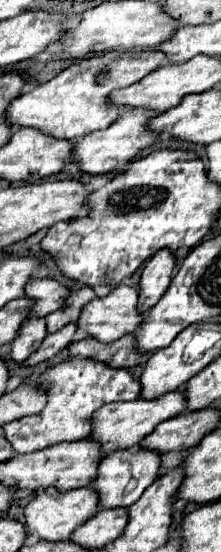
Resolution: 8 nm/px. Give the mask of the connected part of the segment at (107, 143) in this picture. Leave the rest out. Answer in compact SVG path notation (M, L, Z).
M124 110L106 130L96 130L92 134L76 140L72 148L72 160L78 162L78 168L88 174L108 174L112 170L124 170L134 156L154 142L154 134L146 134L146 122L154 114L142 114L142 110Z

